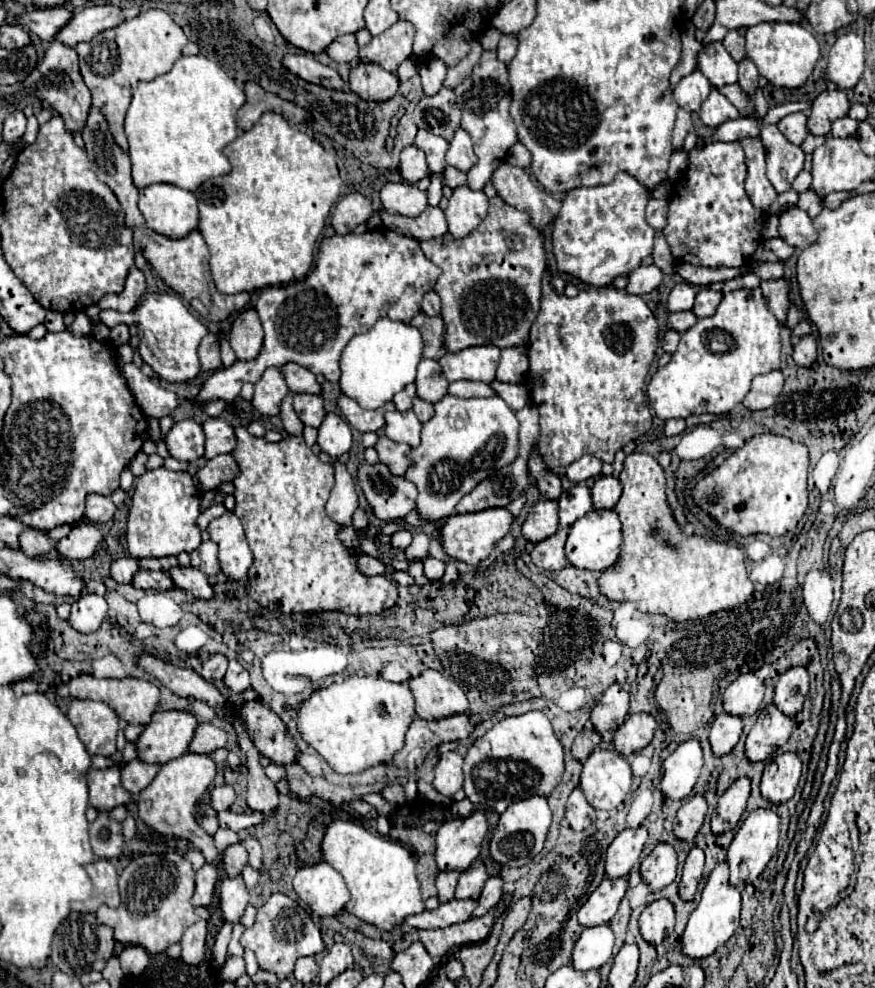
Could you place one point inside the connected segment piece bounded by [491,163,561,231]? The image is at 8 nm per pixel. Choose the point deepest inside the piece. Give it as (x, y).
(514, 186)

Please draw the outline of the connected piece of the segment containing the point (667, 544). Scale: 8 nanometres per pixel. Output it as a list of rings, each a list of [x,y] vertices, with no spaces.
[[[629,453],[619,481],[623,493],[613,511],[621,519],[623,545],[617,563],[597,579],[601,595],[609,601],[631,601],[641,613],[665,615],[677,623],[735,609],[753,595],[745,557],[737,545],[685,537],[679,531],[665,495],[665,473],[651,455]]]

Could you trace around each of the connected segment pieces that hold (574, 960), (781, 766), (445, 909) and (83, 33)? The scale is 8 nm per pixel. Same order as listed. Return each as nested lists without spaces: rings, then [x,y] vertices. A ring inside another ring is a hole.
[[[597,925],[583,929],[581,937],[577,939],[571,955],[571,965],[577,971],[599,969],[603,963],[611,959],[613,949],[613,931],[609,925]]]
[[[783,753],[769,761],[761,779],[761,795],[769,803],[785,803],[793,797],[801,777],[801,759],[795,753]]]
[[[451,899],[447,903],[441,903],[433,911],[409,915],[409,919],[405,919],[405,925],[415,927],[415,929],[443,929],[455,923],[469,921],[475,907],[477,907],[477,901],[473,899],[461,899],[461,901]]]
[[[93,5],[85,9],[77,9],[73,19],[55,35],[57,41],[75,47],[79,41],[91,41],[101,31],[109,31],[123,23],[123,13],[115,5]]]

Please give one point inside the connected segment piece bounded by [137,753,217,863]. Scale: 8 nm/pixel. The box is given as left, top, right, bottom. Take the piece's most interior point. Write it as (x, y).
(166, 803)

